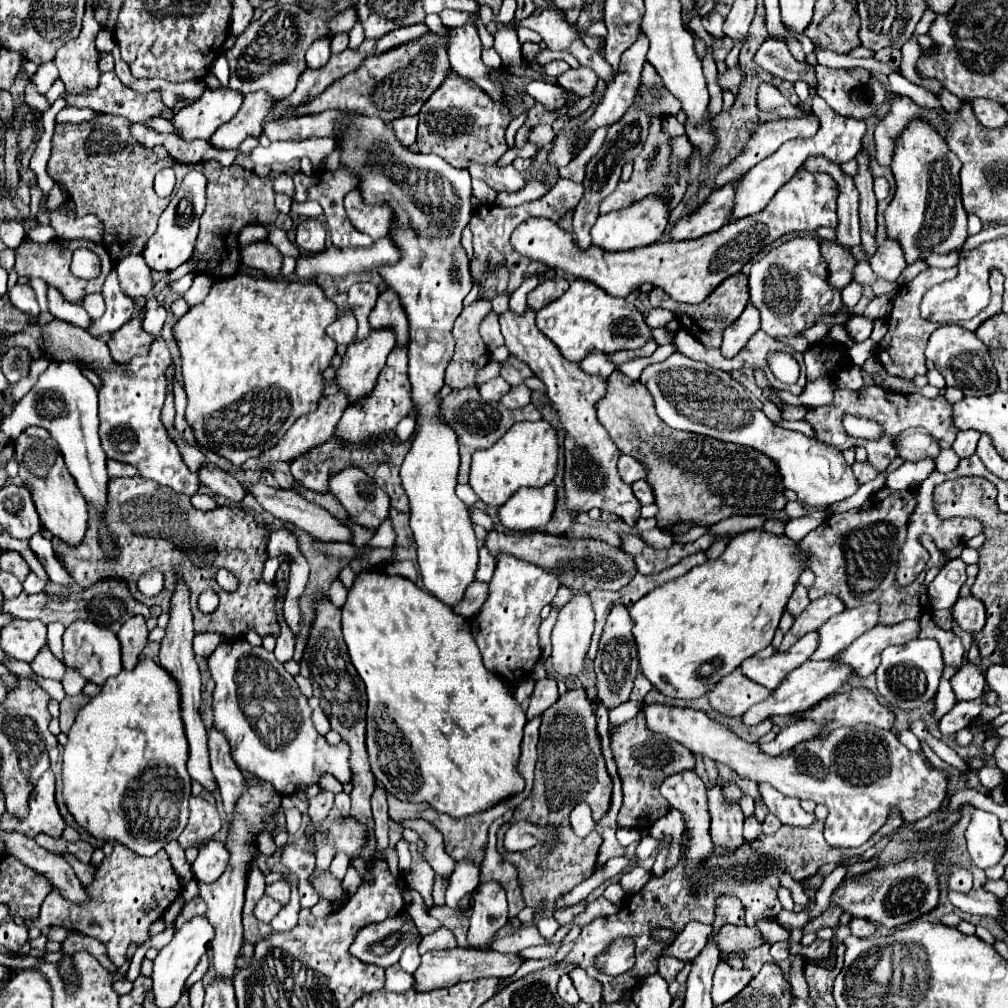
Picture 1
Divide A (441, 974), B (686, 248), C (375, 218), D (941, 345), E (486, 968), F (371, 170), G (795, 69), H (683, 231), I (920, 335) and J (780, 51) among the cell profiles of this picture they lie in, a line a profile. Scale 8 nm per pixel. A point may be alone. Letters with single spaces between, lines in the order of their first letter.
A E
B
C
D
F
G J
H
I

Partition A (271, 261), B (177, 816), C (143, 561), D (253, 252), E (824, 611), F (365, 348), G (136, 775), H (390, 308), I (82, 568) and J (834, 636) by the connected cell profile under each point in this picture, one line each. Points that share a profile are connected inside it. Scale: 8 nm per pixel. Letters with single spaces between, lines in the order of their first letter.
A D
B G
C I
E
F
H
J

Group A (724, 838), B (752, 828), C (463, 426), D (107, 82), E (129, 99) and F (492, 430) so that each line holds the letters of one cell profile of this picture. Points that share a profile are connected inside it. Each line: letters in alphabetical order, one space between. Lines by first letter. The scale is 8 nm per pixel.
A
B
C F
D E

